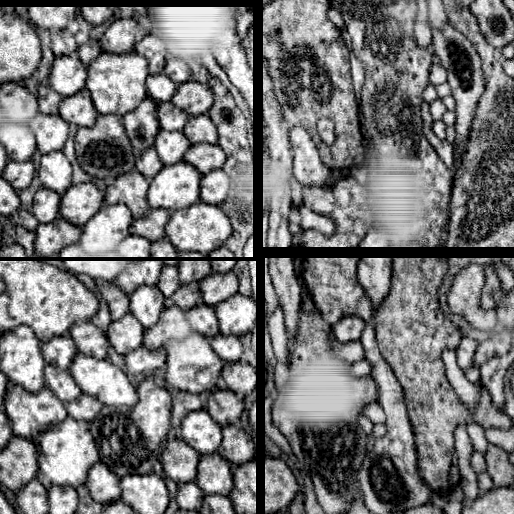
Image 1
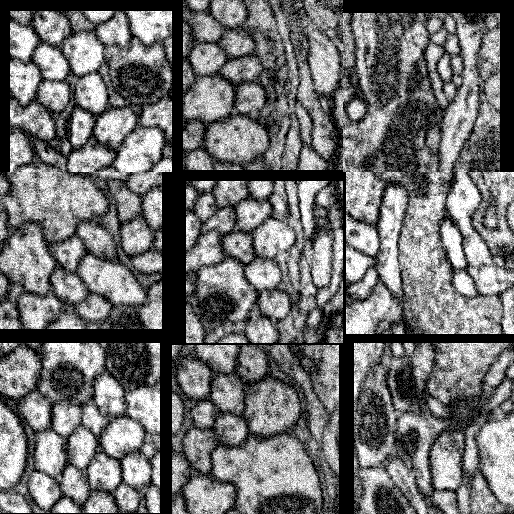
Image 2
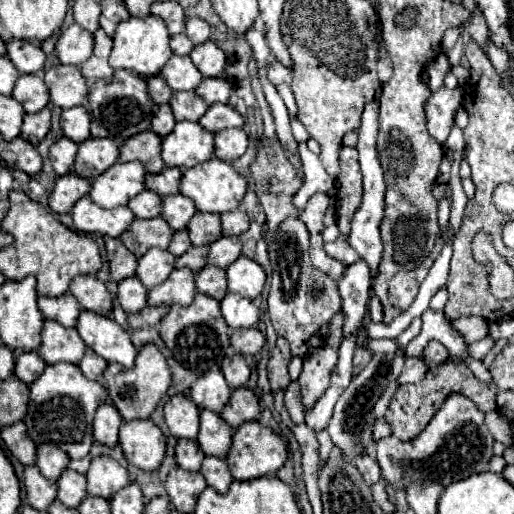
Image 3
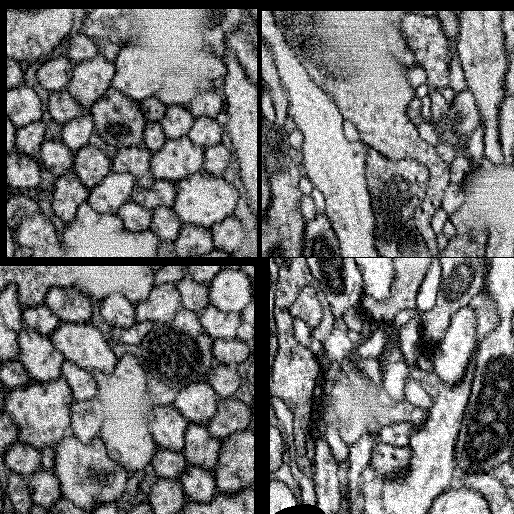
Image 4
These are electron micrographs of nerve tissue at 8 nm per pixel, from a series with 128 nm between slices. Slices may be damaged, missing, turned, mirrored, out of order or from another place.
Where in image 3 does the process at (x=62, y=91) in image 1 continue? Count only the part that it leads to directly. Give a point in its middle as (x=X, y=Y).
(x=75, y=46)

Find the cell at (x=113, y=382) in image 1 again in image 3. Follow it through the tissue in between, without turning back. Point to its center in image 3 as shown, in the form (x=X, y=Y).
(x=104, y=336)

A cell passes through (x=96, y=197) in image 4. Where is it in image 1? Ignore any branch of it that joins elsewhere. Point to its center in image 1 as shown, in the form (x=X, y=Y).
(x=104, y=232)

